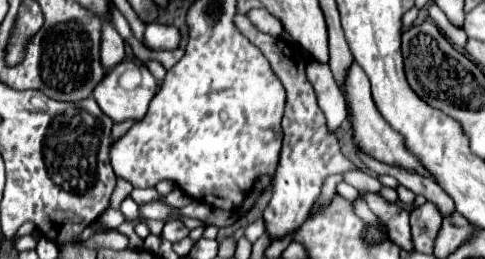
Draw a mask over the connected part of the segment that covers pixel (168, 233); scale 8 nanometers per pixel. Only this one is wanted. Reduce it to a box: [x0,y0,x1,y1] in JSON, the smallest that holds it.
[162,221,190,243]

